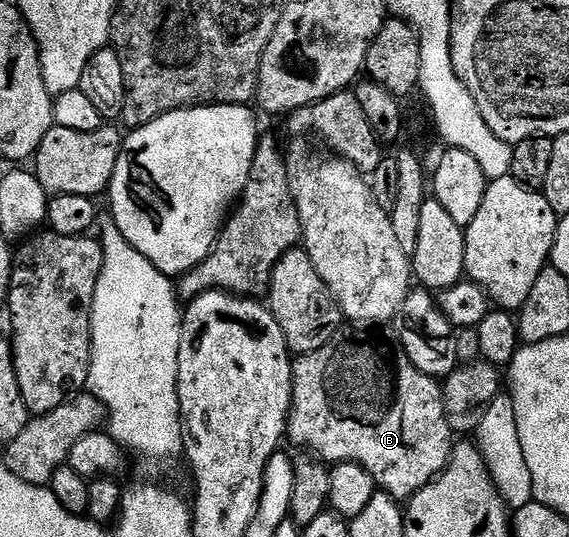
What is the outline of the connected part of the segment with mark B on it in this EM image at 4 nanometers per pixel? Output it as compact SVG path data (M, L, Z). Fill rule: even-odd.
M350 328L345 332L340 332L320 352L303 354L294 358L294 399L290 409L290 423L286 426L286 433L289 441L294 441L298 448L309 448L317 454L323 462L327 464L337 464L340 462L355 462L358 466L364 467L374 478L375 487L381 488L391 495L395 500L409 500L413 494L420 492L433 480L436 475L441 474L448 464L450 454L456 445L455 435L450 429L446 413L444 412L444 400L442 399L442 387L439 379L429 378L404 352L404 348L398 343L397 337L386 334L369 334L366 328Z

